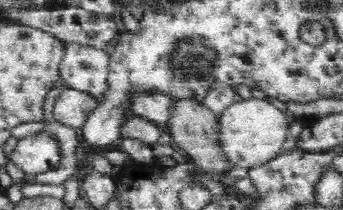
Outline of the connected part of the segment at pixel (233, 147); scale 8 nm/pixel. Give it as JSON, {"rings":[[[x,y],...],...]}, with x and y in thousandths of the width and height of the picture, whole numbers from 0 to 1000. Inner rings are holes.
{"rings":[[[694,467],[688,490],[662,505],[662,524],[644,538],[638,600],[644,600],[644,681],[650,719],[673,781],[711,814],[738,795],[770,786],[793,767],[816,733],[834,733],[825,686],[837,671],[837,624],[848,571],[825,529],[813,529],[802,500],[790,500],[781,471],[726,471],[726,481]]]}

